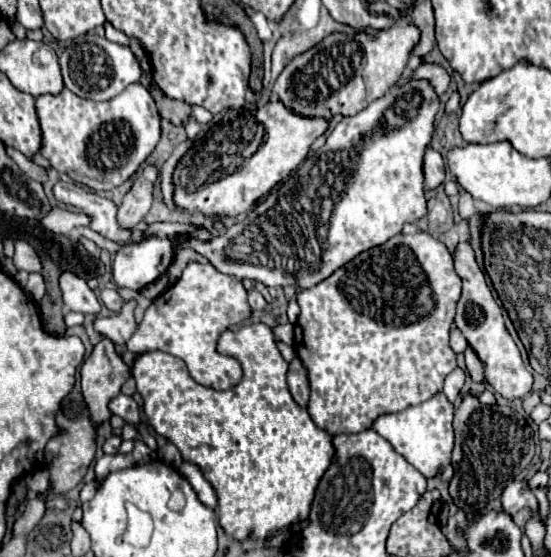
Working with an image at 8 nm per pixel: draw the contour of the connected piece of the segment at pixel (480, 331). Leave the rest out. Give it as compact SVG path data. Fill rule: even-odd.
M458 243L456 251L454 251L454 265L456 265L456 273L462 277L462 297L458 301L458 309L456 309L456 327L462 331L462 335L466 337L466 341L470 343L470 347L476 351L478 359L484 365L484 379L486 383L500 393L504 399L514 401L514 399L522 399L526 393L530 393L532 389L532 375L526 371L520 351L516 347L516 343L512 341L510 333L504 327L502 321L502 311L498 307L498 303L494 301L490 289L486 287L486 277L482 273L482 269L476 265L474 259L474 251L468 243ZM482 305L490 307L496 305L496 315L494 319L490 317L490 313L486 313L484 317L480 315Z

